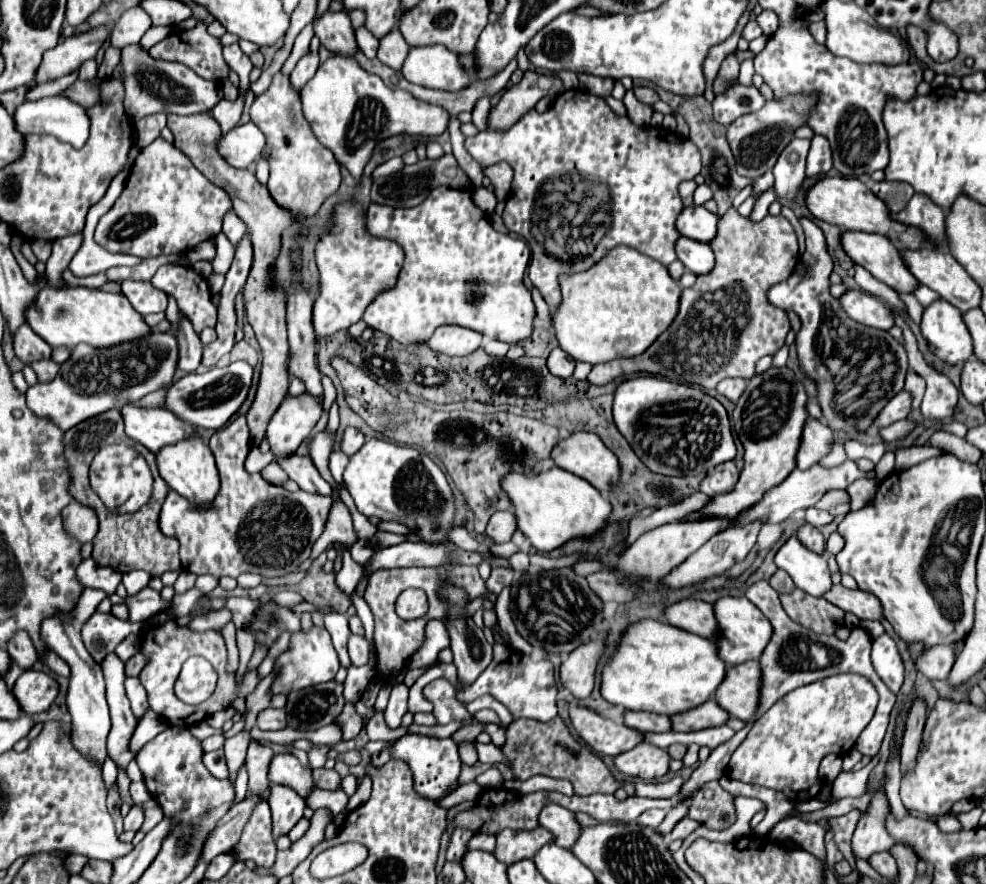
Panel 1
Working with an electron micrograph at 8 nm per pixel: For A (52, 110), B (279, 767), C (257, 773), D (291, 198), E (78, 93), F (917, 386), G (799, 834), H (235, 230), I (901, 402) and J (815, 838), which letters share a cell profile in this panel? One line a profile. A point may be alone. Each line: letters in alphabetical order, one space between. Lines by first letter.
A
B
C
D
E
F
G J
H
I

